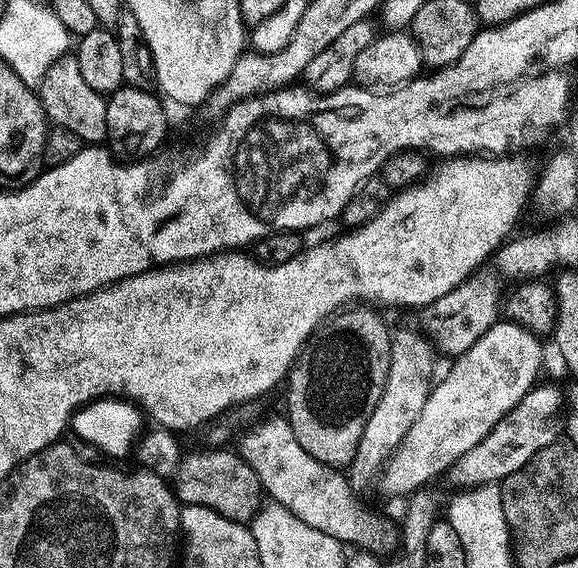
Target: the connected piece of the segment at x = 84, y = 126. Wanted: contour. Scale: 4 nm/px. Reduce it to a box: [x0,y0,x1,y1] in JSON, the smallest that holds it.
[37,54,107,146]

